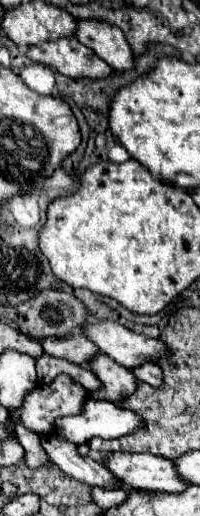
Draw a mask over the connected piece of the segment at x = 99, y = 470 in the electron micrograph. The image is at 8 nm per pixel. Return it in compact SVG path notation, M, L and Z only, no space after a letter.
M53 432L53 436L41 436L41 444L51 464L57 466L67 476L81 480L89 486L119 488L119 482L103 464L91 460L89 456L81 456L77 452L77 446L71 444L69 440L63 440L57 432Z

